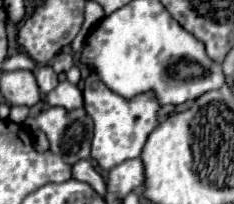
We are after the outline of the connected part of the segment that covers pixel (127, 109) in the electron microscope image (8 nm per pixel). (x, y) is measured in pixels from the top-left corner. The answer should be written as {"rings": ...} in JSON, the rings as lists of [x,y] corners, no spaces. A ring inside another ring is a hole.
{"rings":[[[93,72],[89,74],[89,78],[85,80],[85,110],[87,114],[93,118],[95,122],[95,136],[93,136],[93,148],[91,148],[91,156],[97,160],[97,164],[103,170],[111,170],[113,166],[121,164],[123,160],[129,158],[139,158],[147,136],[155,130],[155,126],[159,124],[157,120],[157,112],[159,112],[159,102],[155,100],[153,92],[147,94],[139,94],[131,100],[121,98],[119,94],[111,92]]]}

